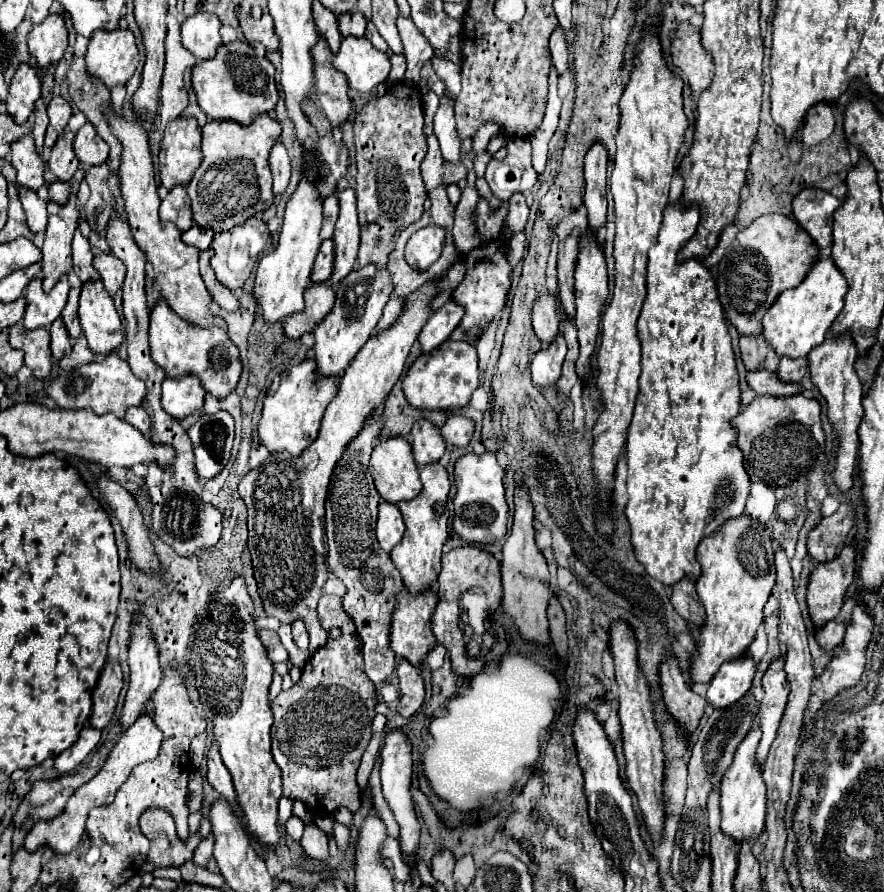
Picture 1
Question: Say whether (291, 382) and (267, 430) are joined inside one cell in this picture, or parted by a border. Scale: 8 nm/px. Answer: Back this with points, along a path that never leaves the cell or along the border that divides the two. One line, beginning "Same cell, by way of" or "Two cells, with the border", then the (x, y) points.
Same cell, by way of (278, 406)

